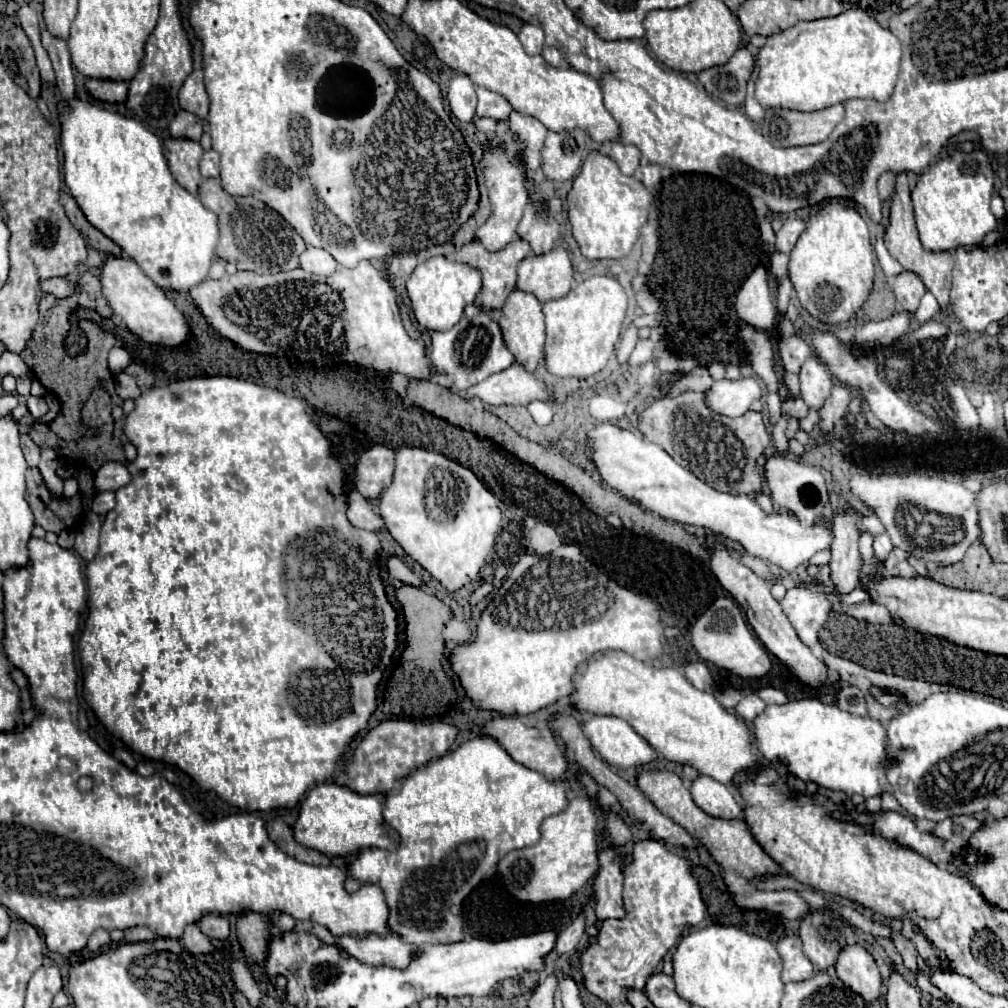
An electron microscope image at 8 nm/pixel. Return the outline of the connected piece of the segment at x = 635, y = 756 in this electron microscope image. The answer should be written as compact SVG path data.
M594 716L582 724L586 738L602 760L616 768L644 766L658 758L658 752L622 718Z

